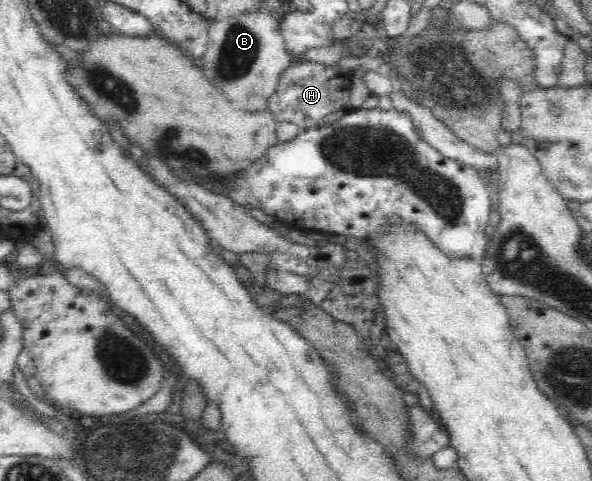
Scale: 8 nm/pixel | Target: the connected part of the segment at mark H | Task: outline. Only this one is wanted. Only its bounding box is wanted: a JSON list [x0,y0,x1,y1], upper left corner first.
[267,62,351,130]

